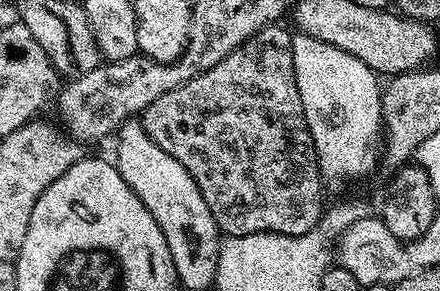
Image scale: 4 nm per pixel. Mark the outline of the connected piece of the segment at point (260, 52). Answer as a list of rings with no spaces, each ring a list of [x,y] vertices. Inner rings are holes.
[[[275,24],[258,31],[253,37],[246,39],[246,43],[242,43],[237,49],[230,51],[230,55],[226,55],[226,59],[222,59],[222,63],[210,67],[210,71],[202,71],[202,75],[190,79],[190,83],[182,83],[182,87],[174,87],[174,91],[166,91],[166,95],[154,99],[154,103],[150,103],[150,107],[146,107],[142,114],[142,124],[146,135],[150,135],[150,139],[154,139],[154,143],[158,143],[158,147],[162,147],[162,151],[166,151],[166,155],[174,155],[174,159],[178,159],[178,163],[182,163],[182,167],[186,167],[186,171],[190,171],[194,183],[198,183],[198,187],[202,191],[202,199],[206,199],[206,207],[210,207],[210,211],[214,215],[216,226],[220,228],[221,234],[229,237],[258,235],[259,233],[306,235],[319,223],[321,214],[326,208],[320,191],[322,178],[316,148],[312,146],[312,133],[308,130],[308,124],[302,111],[302,99],[298,95],[298,83],[294,79],[293,34],[280,28],[279,24]]]

